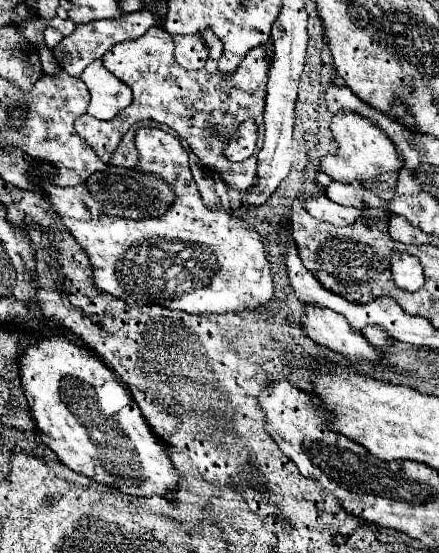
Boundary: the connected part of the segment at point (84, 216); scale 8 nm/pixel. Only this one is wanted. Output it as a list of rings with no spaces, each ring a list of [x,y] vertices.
[[[139,128],[135,134],[135,145],[139,151],[139,163],[135,169],[153,171],[167,179],[175,191],[175,201],[169,211],[159,219],[111,219],[103,213],[83,185],[77,187],[55,187],[53,183],[43,183],[45,199],[63,219],[63,225],[87,251],[93,265],[93,279],[99,291],[105,291],[113,297],[119,297],[131,305],[163,305],[171,309],[181,309],[187,313],[239,313],[249,309],[259,309],[273,299],[275,283],[271,273],[271,263],[267,259],[263,239],[257,231],[250,229],[247,221],[236,216],[230,207],[228,190],[217,193],[221,205],[211,211],[203,207],[203,199],[189,171],[187,151],[181,141],[167,131],[158,128]]]

